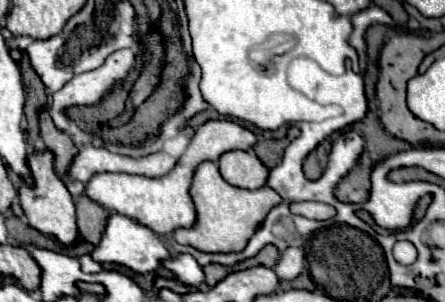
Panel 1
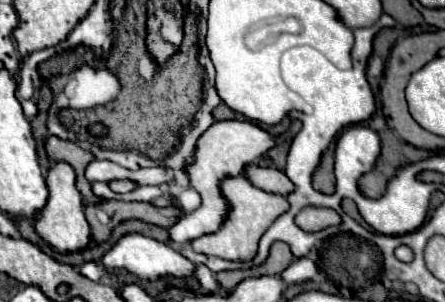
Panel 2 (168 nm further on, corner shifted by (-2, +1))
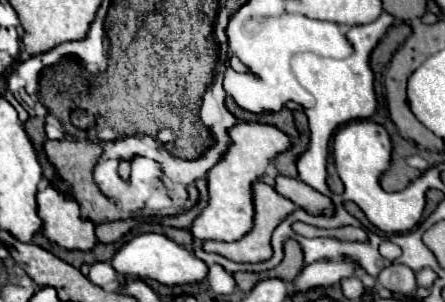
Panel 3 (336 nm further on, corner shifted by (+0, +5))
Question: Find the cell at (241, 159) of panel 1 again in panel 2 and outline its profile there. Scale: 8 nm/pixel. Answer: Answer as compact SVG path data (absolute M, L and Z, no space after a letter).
M248 166L246 174L252 180L252 184L256 184L258 188L262 188L266 192L274 192L274 194L282 194L282 196L288 196L294 192L294 184L288 180L288 176L276 168Z

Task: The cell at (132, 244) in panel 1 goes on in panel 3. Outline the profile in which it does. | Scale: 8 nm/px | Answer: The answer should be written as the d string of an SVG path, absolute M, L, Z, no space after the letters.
M152 232L134 236L132 240L128 240L114 254L114 258L110 260L110 264L120 274L138 276L138 278L150 278L150 280L158 280L158 282L168 284L168 286L200 282L206 276L206 272L208 272L208 266L200 258L196 258L194 254L190 254L186 248L174 244L170 238L166 238L162 234L152 234Z

